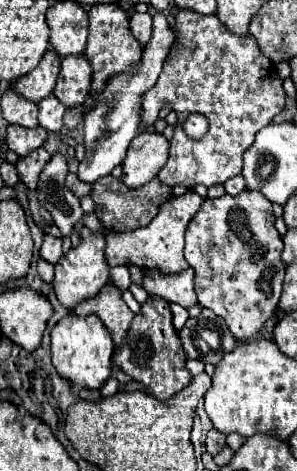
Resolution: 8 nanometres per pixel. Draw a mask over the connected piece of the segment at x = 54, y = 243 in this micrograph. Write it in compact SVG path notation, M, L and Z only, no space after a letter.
M46 235L40 249L40 257L48 263L58 263L58 259L62 257L62 239Z

